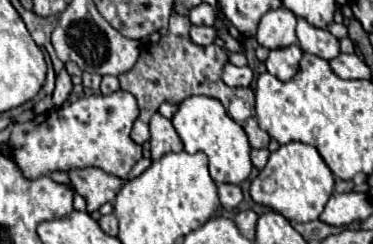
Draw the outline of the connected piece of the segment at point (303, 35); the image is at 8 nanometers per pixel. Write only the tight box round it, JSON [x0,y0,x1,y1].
[296,19,340,61]

